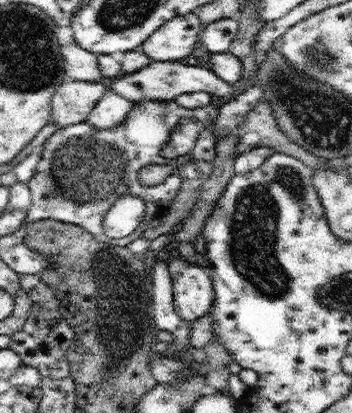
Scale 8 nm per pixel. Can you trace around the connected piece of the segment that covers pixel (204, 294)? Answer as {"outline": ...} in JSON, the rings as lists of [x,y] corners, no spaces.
{"outline":[[[182,257],[168,261],[168,271],[173,283],[173,305],[177,315],[191,327],[194,321],[203,317],[212,307],[215,293],[210,273],[198,264],[192,264]]]}

